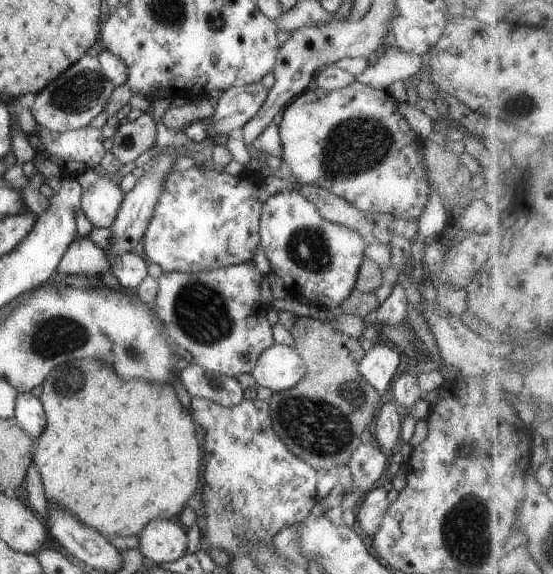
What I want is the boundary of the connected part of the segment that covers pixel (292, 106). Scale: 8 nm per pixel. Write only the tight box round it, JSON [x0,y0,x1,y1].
[279,82,429,221]

